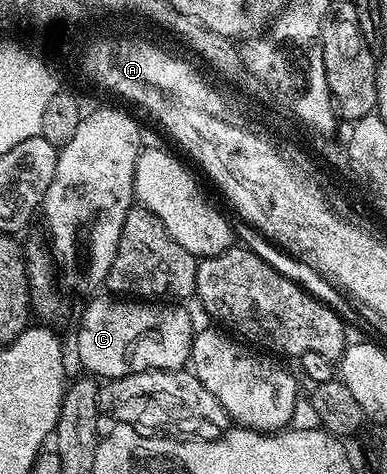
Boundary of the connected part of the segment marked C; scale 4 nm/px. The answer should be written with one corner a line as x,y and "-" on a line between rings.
106,296
91,299
77,331
77,355
86,372
111,380
145,370
182,369
188,364
195,326
182,304

